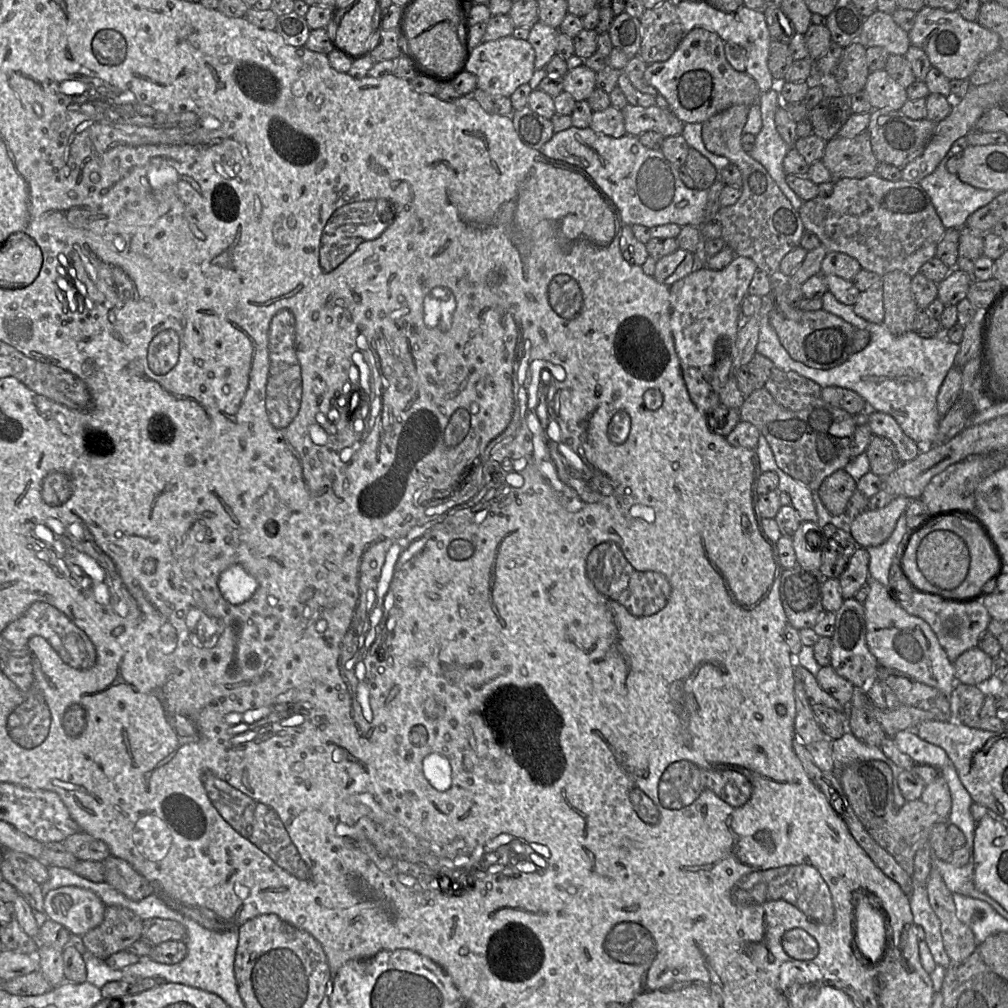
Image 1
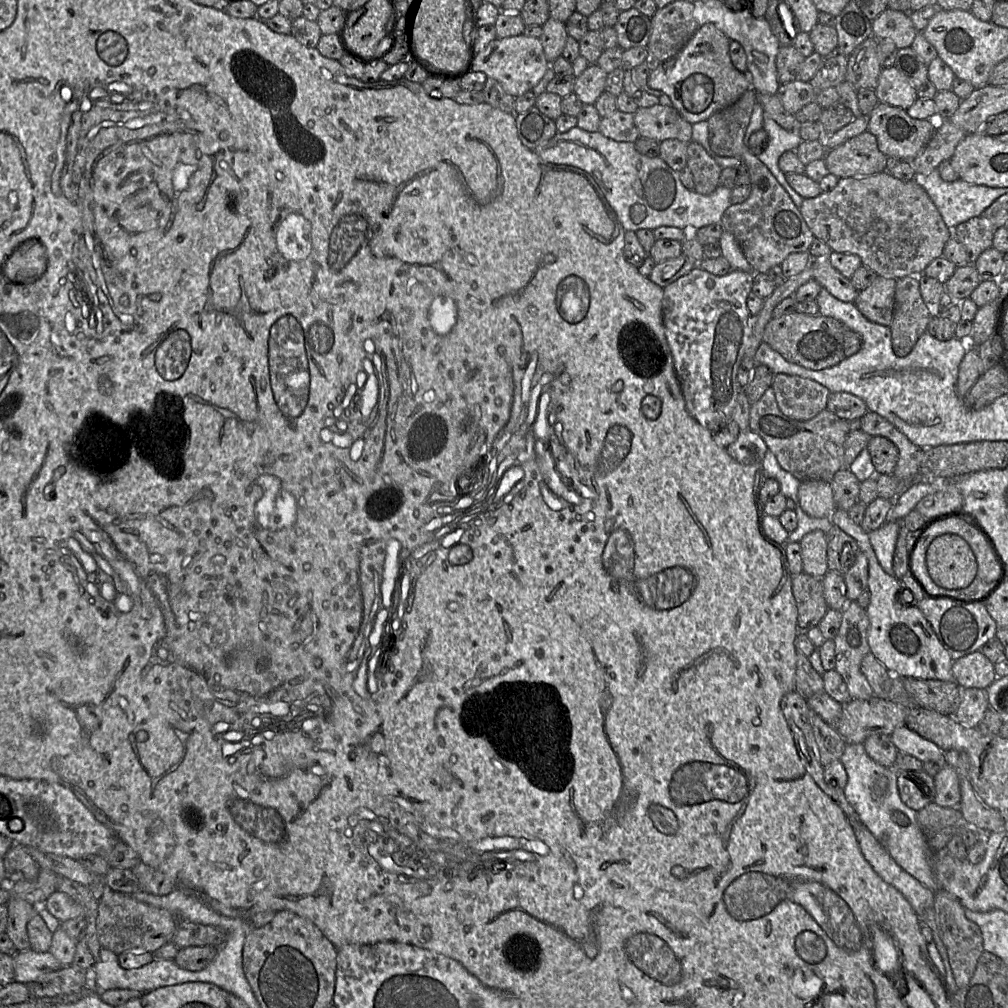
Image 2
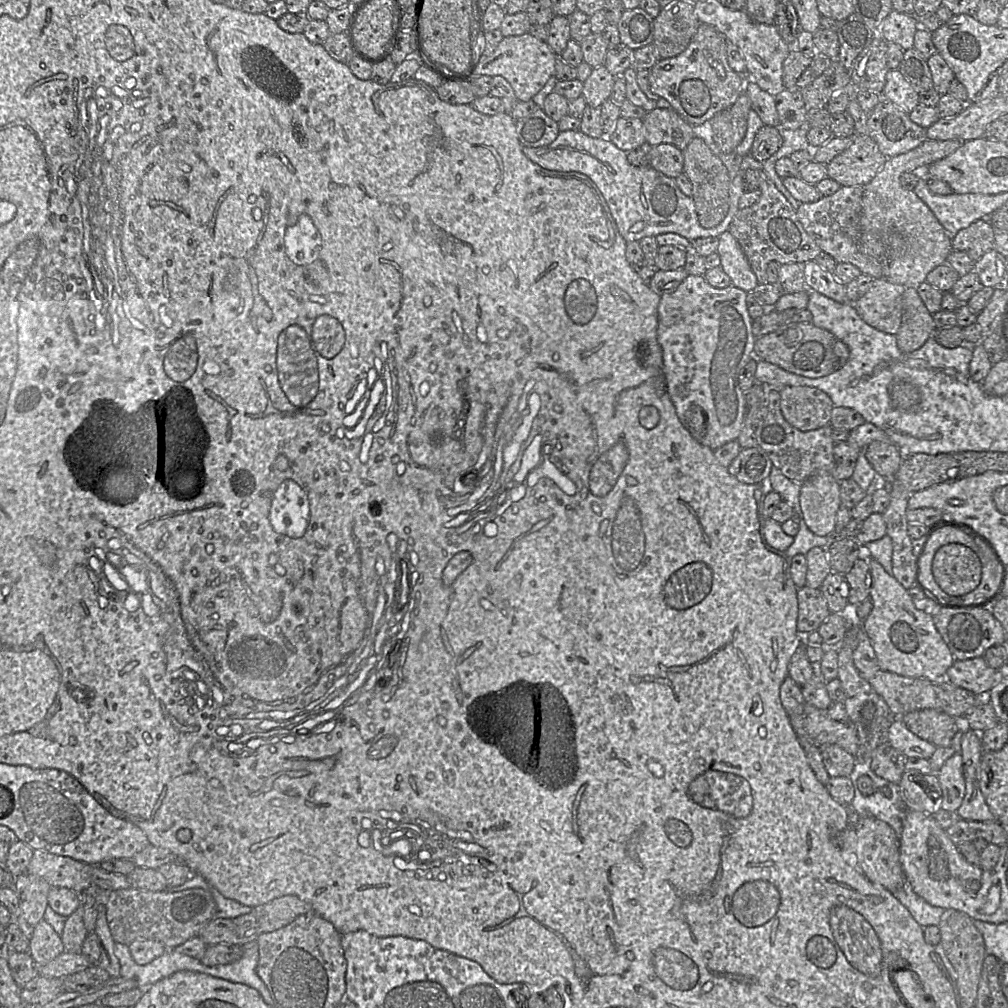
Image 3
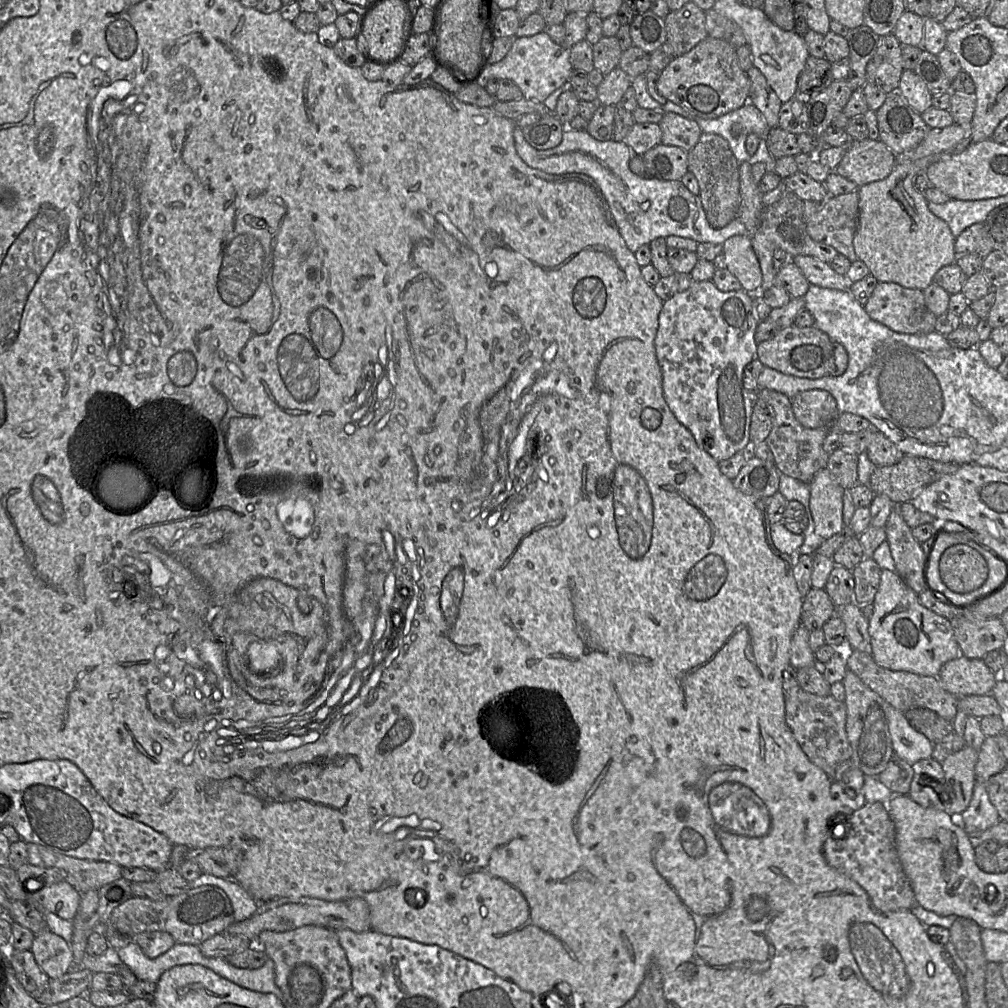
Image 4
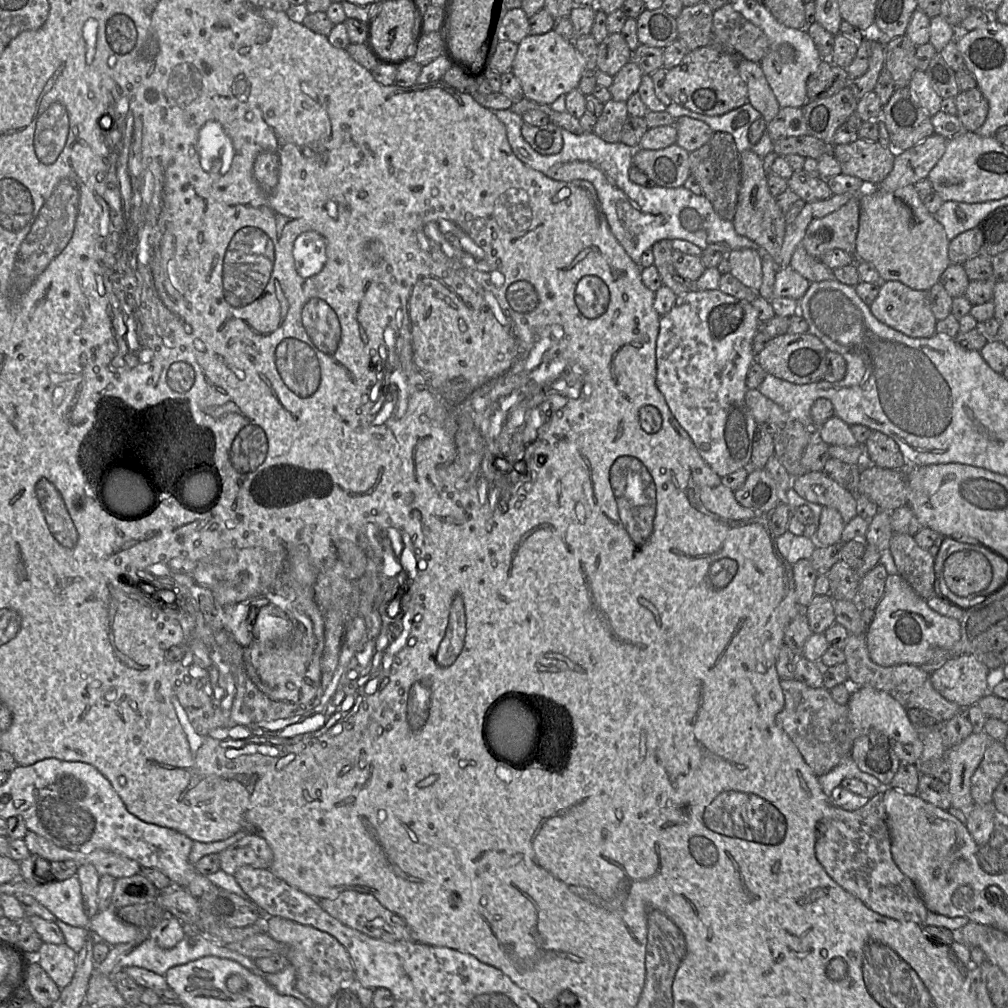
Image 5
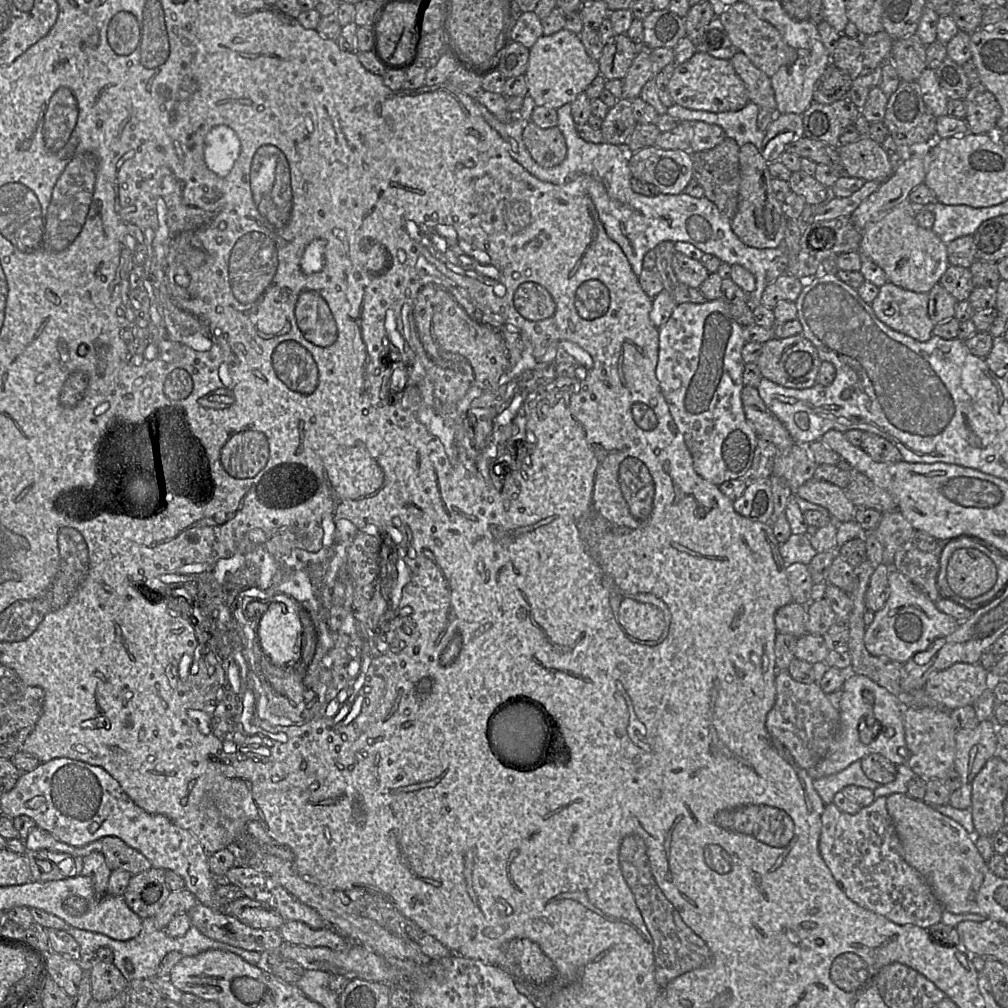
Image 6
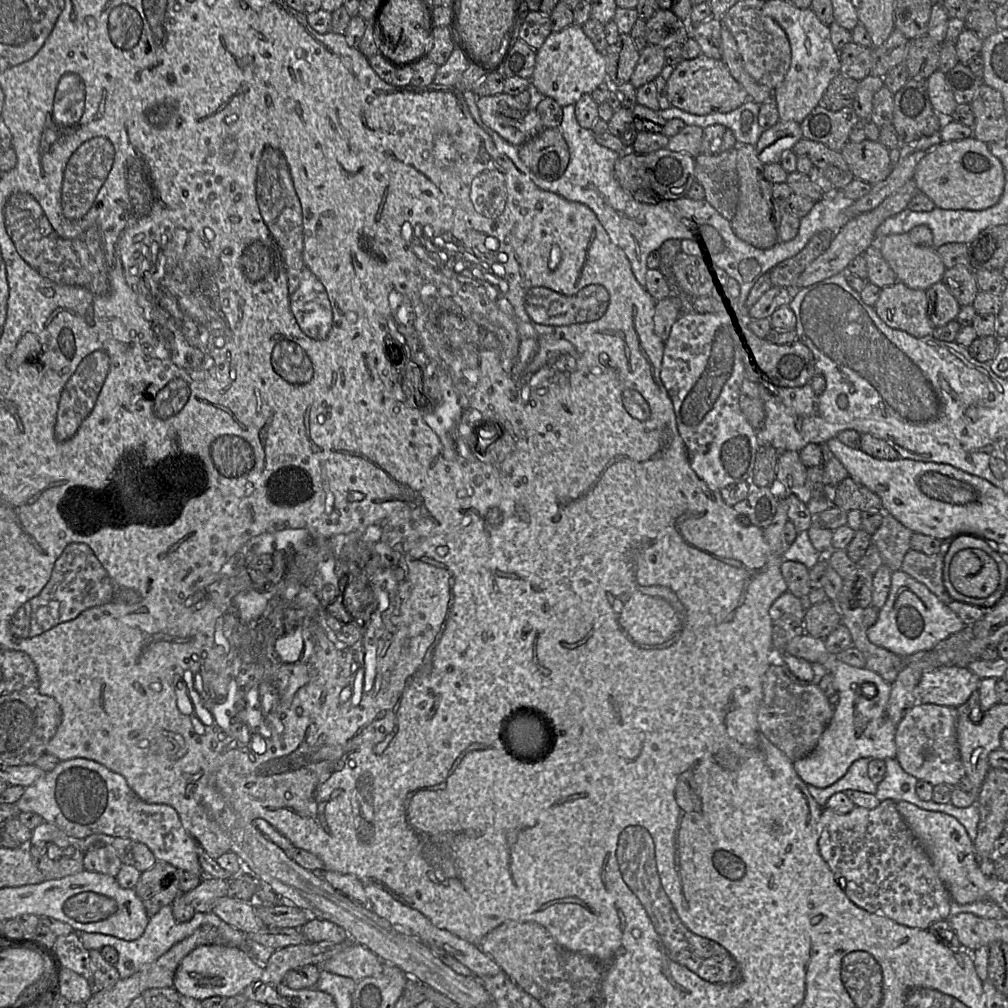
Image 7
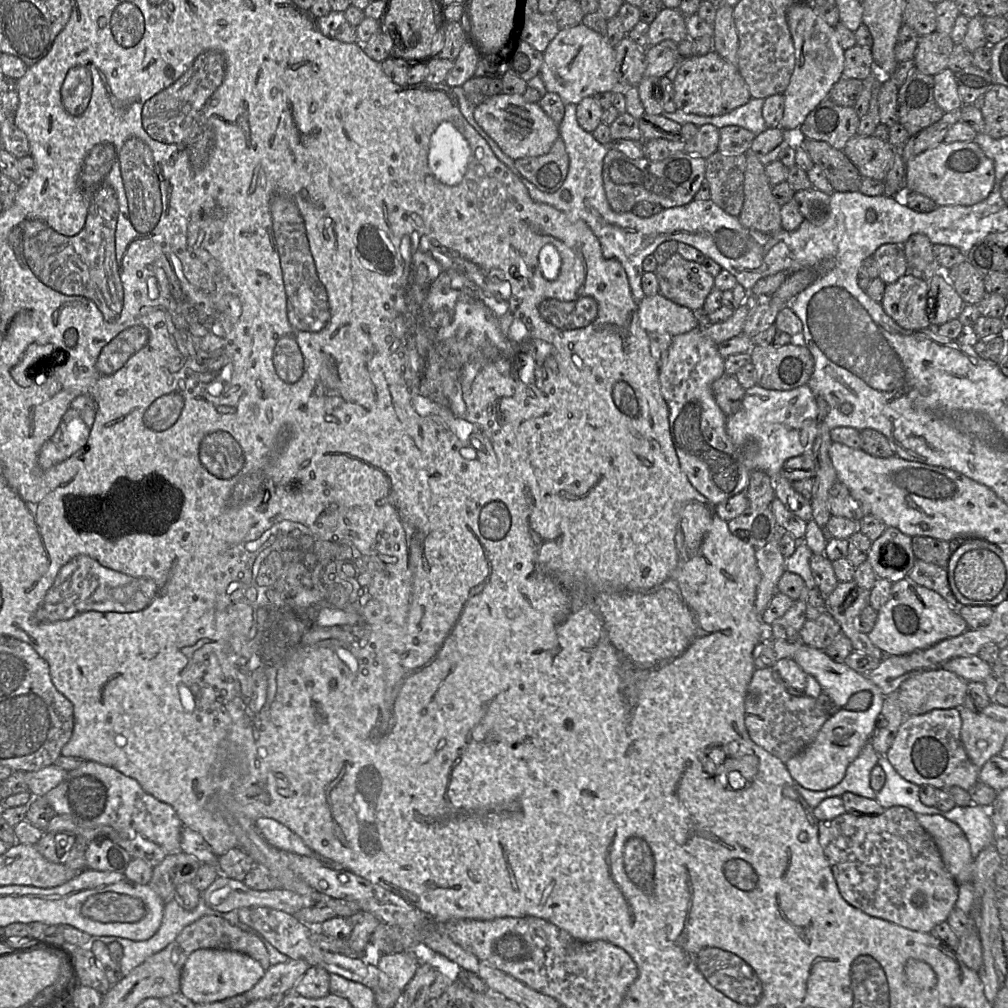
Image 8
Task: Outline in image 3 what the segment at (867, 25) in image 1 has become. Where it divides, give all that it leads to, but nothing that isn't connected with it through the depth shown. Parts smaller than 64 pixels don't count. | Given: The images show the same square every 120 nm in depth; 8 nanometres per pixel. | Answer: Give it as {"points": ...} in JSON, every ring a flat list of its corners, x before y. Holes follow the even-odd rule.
{"points":[[892,10,881,23,878,35,887,43,895,43,907,50,914,47,915,33,919,27,918,19,914,15]]}

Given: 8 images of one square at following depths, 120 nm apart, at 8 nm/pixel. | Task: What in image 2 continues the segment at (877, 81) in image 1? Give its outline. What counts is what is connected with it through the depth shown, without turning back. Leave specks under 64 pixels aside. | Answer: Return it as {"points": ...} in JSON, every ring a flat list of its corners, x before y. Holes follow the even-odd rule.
{"points":[[893,66,882,68,874,91,880,103,903,110,907,110,918,99,916,89]]}

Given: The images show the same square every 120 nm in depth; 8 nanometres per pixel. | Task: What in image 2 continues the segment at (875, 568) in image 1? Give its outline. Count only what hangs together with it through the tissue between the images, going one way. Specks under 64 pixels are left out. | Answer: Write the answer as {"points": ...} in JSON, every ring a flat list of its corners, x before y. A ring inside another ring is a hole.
{"points":[[885,522,878,529,867,533,880,566,890,576,894,576,893,556,901,523]]}

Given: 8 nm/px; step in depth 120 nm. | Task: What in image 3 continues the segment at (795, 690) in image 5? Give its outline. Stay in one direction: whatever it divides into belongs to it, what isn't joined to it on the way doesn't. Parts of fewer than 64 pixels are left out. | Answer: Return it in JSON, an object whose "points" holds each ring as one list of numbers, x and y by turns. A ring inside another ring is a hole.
{"points":[[805,702,803,712,790,715,789,719,800,743,807,740,818,748,835,744,857,759,857,730,842,702,832,702,827,709,818,709]]}

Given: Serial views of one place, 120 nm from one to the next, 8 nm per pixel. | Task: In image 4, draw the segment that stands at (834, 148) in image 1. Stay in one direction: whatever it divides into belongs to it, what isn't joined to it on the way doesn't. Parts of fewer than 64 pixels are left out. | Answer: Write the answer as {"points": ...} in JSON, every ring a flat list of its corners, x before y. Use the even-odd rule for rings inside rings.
{"points":[[851,141,834,170,858,187,886,178,896,165,896,155,881,141]]}

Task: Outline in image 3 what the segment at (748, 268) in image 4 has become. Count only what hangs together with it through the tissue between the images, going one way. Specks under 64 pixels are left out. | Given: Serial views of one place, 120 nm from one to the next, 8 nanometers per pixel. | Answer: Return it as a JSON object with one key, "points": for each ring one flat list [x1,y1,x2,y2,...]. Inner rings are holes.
{"points":[[729,230,719,236,717,253,720,267,732,280,732,285,751,293,757,287,758,280,754,274,739,242]]}

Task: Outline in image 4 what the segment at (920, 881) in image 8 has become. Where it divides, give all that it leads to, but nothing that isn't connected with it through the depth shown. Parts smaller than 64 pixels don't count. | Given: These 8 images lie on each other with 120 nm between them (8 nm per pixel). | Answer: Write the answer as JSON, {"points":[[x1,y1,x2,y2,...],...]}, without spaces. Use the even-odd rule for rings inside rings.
{"points":[[866,802,847,818,846,825,835,824,834,821,839,821,838,817,829,822,828,837,823,845,823,855,827,863,858,883,878,909,911,910,917,902,899,862,895,826,886,803]]}

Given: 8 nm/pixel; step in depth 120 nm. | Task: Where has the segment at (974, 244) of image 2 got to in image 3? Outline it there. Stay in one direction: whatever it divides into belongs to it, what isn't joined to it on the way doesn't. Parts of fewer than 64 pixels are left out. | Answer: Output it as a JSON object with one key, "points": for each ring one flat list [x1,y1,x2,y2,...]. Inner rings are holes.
{"points":[[980,219,952,236,953,250,965,252,973,261,994,249,996,230,988,219]]}

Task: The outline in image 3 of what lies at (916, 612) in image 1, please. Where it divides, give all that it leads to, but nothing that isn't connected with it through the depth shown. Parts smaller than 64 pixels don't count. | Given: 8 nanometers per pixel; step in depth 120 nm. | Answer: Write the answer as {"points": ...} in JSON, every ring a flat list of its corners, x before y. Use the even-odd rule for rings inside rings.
{"points":[[942,606,932,616,934,625,949,648,955,660,966,660,983,657,984,652,991,646,1005,644,1007,635,1001,624,994,618,990,607,948,607]]}

